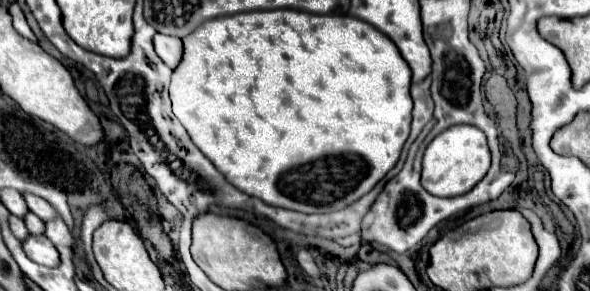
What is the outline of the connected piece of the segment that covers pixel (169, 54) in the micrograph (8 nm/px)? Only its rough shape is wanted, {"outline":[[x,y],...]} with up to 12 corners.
{"outline":[[157,33],[155,51],[175,69],[183,55],[181,39]]}

